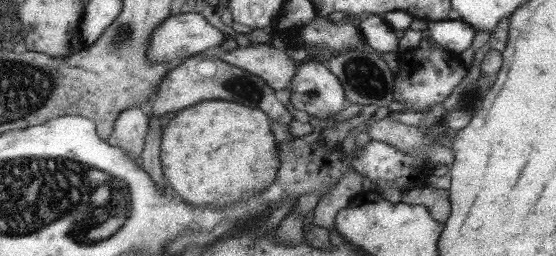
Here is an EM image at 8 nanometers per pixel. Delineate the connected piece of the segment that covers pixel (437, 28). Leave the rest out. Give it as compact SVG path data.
M460 19L428 23L428 31L430 31L432 39L440 45L440 48L460 53L470 47L476 32L474 28Z

